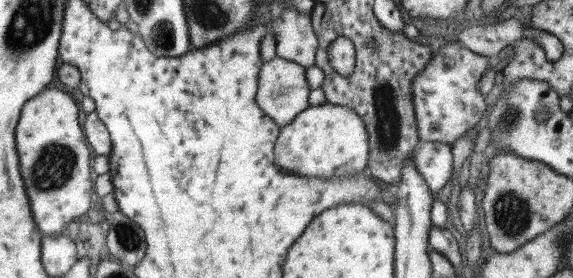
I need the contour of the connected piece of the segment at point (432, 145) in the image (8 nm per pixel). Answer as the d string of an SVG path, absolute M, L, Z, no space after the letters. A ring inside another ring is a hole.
M418 142L414 166L433 195L438 193L452 173L450 145L440 142Z

